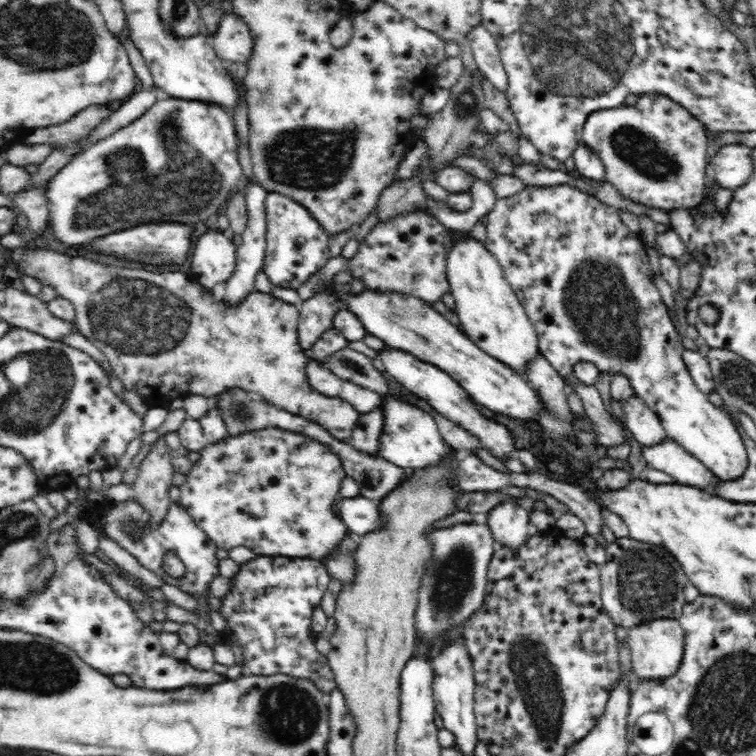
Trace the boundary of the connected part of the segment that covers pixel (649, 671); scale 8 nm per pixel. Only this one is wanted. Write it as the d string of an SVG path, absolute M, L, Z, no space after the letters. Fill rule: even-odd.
M652 619L630 627L627 633L626 641L630 647L635 682L642 679L663 679L678 670L684 650L684 629L680 626L679 619Z

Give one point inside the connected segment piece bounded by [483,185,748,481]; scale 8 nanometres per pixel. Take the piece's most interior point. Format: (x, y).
(584, 280)

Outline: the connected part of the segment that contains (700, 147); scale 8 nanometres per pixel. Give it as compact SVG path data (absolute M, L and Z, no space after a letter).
M662 94L639 96L636 105L597 110L583 124L583 143L590 147L606 167L604 180L613 184L625 198L663 211L699 205L706 189L706 148L709 140L705 126L684 107Z

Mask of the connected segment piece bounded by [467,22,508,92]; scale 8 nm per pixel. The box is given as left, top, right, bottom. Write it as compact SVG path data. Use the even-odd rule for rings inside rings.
M481 22L470 29L467 37L479 70L492 85L505 92L508 88L507 74L501 63L499 48L492 33Z

